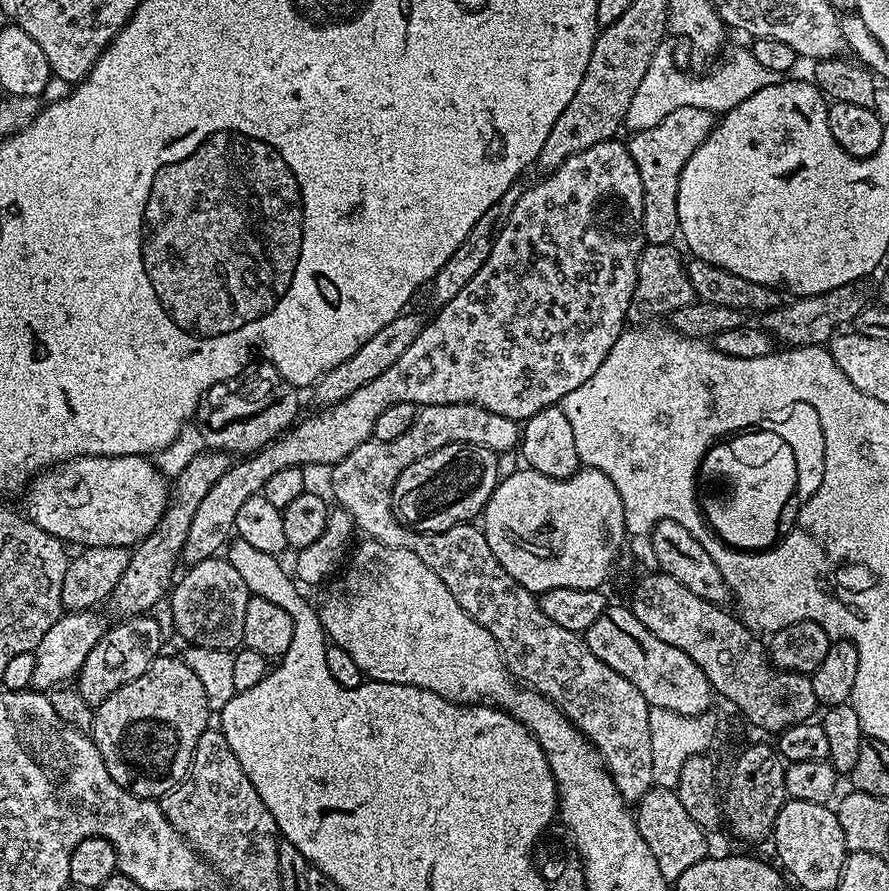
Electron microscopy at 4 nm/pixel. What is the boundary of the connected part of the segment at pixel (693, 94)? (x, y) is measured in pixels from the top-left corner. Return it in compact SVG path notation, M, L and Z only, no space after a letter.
M662 46L654 54L654 58L650 58L650 70L646 70L638 90L634 90L634 98L630 98L630 110L626 110L623 127L628 128L629 133L650 130L650 126L658 126L658 122L662 122L666 114L671 114L673 110L678 110L682 106L720 108L721 113L726 113L734 106L738 106L738 102L746 102L750 94L758 94L758 90L777 84L782 79L781 73L766 70L766 66L760 65L758 58L754 58L748 50L734 52L726 57L720 68L713 70L712 76L716 79L713 84L704 76L691 76L690 73L683 72L676 65L675 54L668 46Z

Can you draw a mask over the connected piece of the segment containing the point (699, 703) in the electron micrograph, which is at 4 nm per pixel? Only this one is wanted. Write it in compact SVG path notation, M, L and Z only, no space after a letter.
M609 607L582 634L584 644L594 654L594 658L602 658L606 666L618 670L626 682L638 686L638 690L646 698L648 705L662 710L670 710L674 714L683 716L701 716L713 706L714 693L706 674L702 674L700 667L678 646L670 646L670 642L662 642L632 613L631 607Z

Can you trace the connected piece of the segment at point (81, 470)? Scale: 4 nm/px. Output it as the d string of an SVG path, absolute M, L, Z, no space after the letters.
M79 456L77 460L67 460L65 464L61 464L59 467L39 473L31 481L28 490L28 509L26 509L28 519L38 526L42 526L42 530L46 530L46 534L54 534L59 540L63 540L65 545L80 544L76 546L81 549L97 548L98 546L118 546L119 548L131 549L155 530L156 524L159 523L165 510L168 509L170 480L148 456Z

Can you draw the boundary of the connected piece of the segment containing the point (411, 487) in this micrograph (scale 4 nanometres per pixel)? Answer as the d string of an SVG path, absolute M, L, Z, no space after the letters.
M441 444L426 458L418 458L402 470L398 482L394 482L392 512L415 532L445 532L475 521L501 479L500 460L486 446Z

